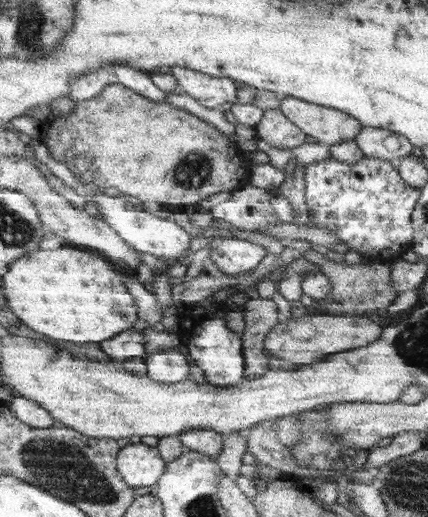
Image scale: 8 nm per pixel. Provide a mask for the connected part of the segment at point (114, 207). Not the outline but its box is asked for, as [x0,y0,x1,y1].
[82,183,193,261]

